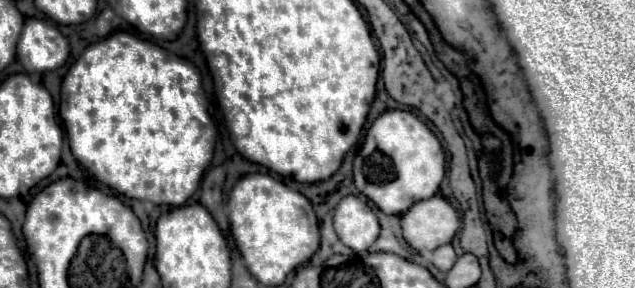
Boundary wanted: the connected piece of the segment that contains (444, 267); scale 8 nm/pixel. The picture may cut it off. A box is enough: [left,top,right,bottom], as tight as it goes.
[431,244,457,272]

